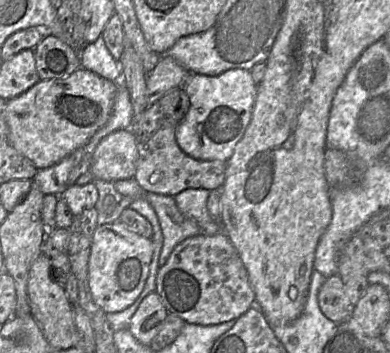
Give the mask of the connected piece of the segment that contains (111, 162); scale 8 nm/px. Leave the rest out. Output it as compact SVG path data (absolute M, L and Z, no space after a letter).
M130 129L116 130L95 147L88 172L80 175L75 184L84 185L99 179L108 182L134 178L138 161L136 139Z

